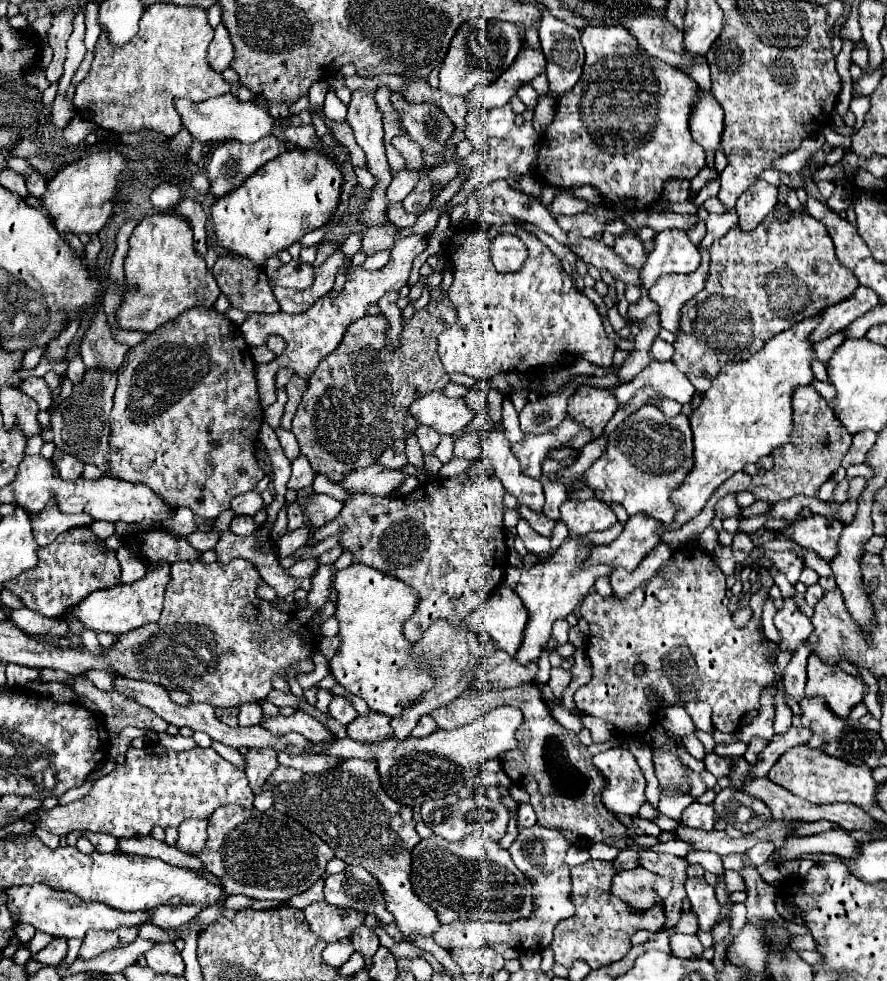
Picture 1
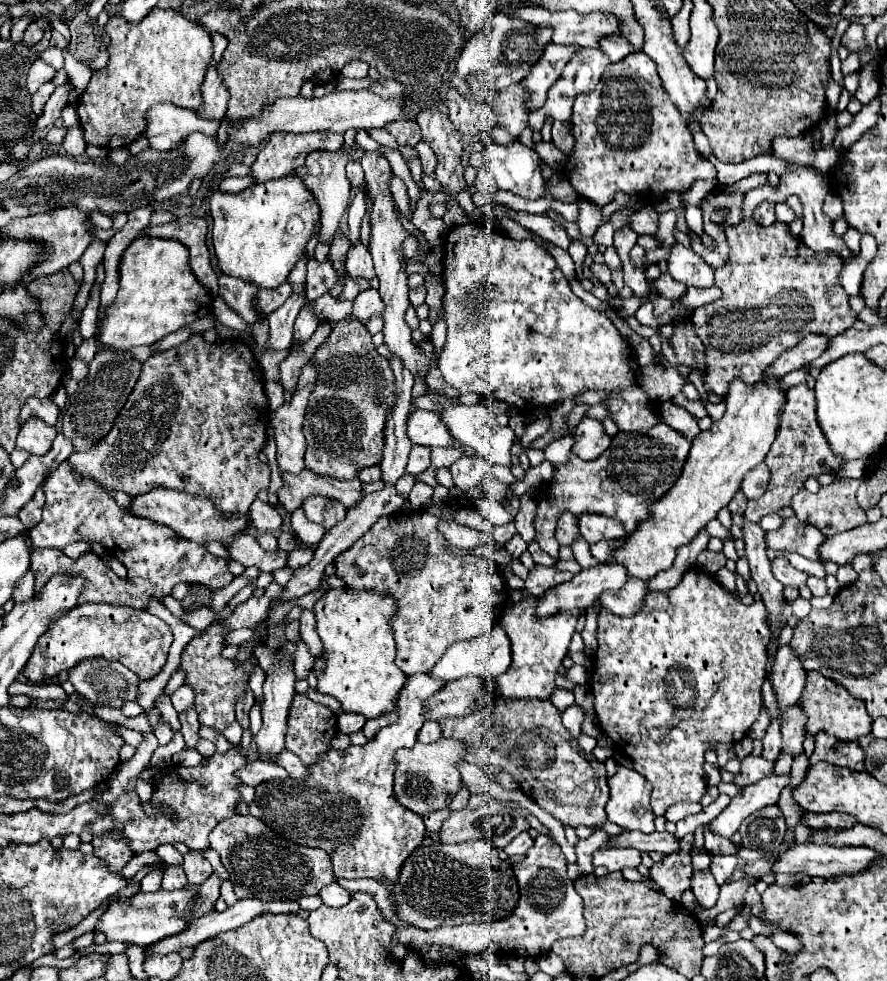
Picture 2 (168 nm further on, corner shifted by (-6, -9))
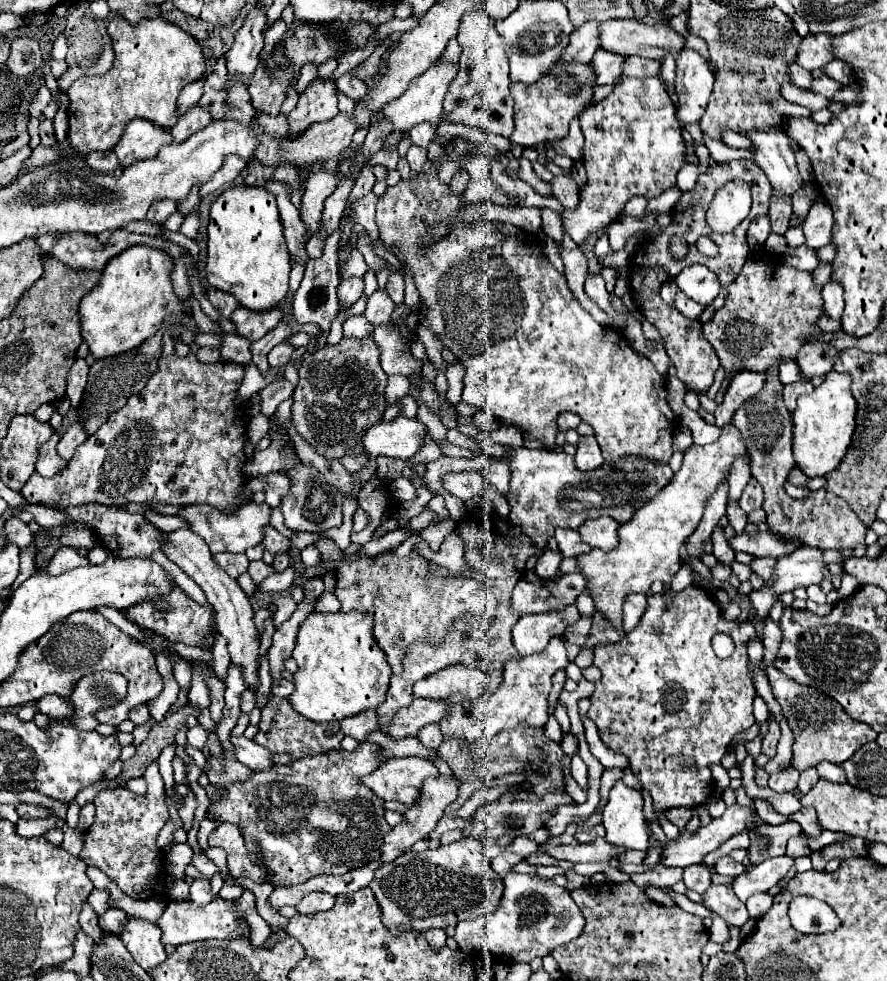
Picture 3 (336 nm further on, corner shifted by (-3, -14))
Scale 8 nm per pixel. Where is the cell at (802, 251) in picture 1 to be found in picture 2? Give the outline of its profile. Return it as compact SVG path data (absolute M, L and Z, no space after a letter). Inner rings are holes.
M746 219L740 225L726 227L724 231L730 245L730 257L726 265L716 269L716 285L722 289L722 297L692 313L694 331L702 339L706 353L704 389L720 397L726 395L732 379L742 379L746 383L758 381L774 359L778 359L786 349L798 345L808 333L826 333L834 337L858 321L858 313L854 313L848 303L848 293L838 283L840 271L844 269L844 261L838 253L818 253L808 249L800 237L790 233L788 223L780 221L770 227L762 227L754 219Z

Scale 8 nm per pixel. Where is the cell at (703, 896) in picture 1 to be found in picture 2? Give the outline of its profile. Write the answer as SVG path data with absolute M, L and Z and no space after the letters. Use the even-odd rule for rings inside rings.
M694 871L692 891L694 891L694 895L696 895L700 907L706 909L706 907L712 907L712 905L718 901L718 891L720 891L720 887L718 887L718 883L714 881L714 877L712 877L710 871L706 871L706 873Z

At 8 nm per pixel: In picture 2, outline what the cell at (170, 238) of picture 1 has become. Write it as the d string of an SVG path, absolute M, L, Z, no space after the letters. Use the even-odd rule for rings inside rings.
M140 235L122 255L118 297L102 319L98 341L128 351L138 345L152 345L210 313L212 297L190 269L188 247L176 239Z

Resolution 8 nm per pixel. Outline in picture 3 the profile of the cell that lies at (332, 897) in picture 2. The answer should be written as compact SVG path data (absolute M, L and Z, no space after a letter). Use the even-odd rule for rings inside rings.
M315 892L305 896L295 908L299 914L315 914L315 912L325 912L335 904L335 896L323 894L323 892Z

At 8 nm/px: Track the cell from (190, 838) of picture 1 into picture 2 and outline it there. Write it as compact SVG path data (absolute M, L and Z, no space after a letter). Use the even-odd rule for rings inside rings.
M190 849L190 851L184 855L182 867L184 867L186 875L188 875L188 883L200 885L200 883L204 883L204 881L214 873L210 861L208 861L202 853L204 853L204 851Z

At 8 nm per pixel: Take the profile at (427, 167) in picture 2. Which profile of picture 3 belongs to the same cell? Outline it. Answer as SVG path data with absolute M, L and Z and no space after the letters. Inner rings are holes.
M421 122L421 126L415 126L413 130L409 130L409 138L411 138L413 144L417 144L421 148L427 148L429 142L435 138L435 128L437 126L431 124L431 122L427 122L427 124Z

